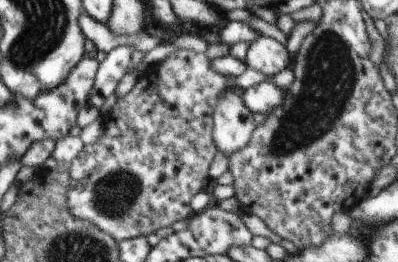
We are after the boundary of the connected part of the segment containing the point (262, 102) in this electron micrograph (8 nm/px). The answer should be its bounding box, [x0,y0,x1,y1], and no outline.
[242,80,286,115]

